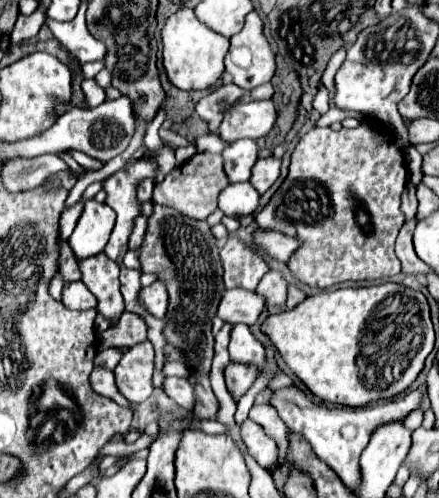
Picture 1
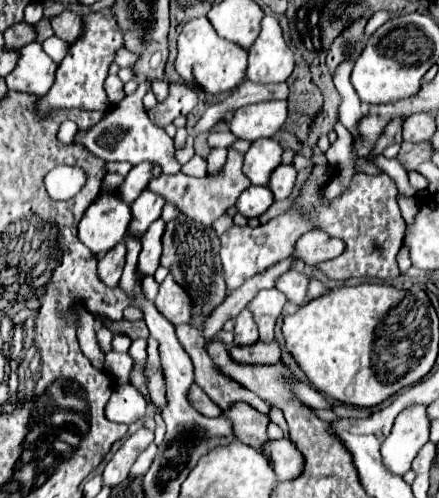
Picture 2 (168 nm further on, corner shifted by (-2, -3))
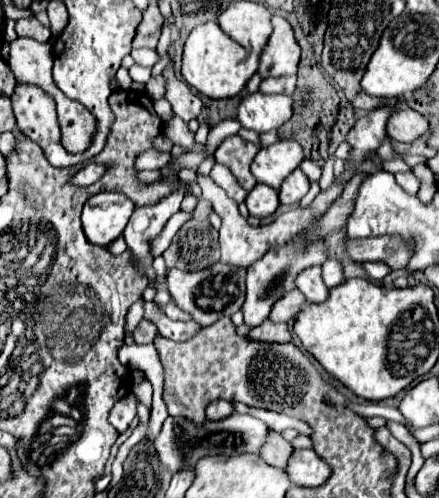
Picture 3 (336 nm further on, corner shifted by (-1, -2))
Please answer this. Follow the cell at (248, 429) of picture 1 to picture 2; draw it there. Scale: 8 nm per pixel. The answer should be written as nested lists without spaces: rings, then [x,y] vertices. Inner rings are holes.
[[[286,438],[270,440],[270,442],[266,442],[264,452],[270,458],[270,464],[280,482],[296,480],[302,476],[302,472],[304,472],[302,452],[290,440],[286,440]]]

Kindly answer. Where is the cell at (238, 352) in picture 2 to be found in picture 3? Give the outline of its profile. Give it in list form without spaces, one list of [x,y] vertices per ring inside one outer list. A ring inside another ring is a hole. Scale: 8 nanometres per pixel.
[[[263,321],[257,329],[251,329],[247,333],[249,341],[261,341],[261,343],[289,343],[291,341],[291,331],[285,323],[281,325],[271,325],[271,321]]]

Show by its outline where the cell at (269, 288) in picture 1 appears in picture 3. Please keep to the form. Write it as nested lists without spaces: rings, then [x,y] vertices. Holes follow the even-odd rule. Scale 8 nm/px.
[[[309,267],[295,277],[295,287],[305,295],[307,303],[321,303],[329,295],[329,289],[321,281],[321,267]]]

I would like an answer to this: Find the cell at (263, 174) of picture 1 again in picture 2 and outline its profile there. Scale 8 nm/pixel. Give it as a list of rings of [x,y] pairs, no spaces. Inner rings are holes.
[[[280,164],[270,178],[270,190],[274,192],[276,200],[284,200],[292,194],[294,184],[296,184],[296,168],[288,166],[288,164]]]

